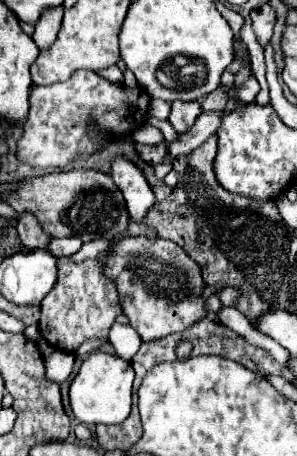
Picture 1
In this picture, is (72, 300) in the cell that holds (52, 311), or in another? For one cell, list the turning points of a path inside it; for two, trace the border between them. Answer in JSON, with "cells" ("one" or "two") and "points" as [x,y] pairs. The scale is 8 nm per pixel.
{"cells":"one","points":[[62,302]]}

